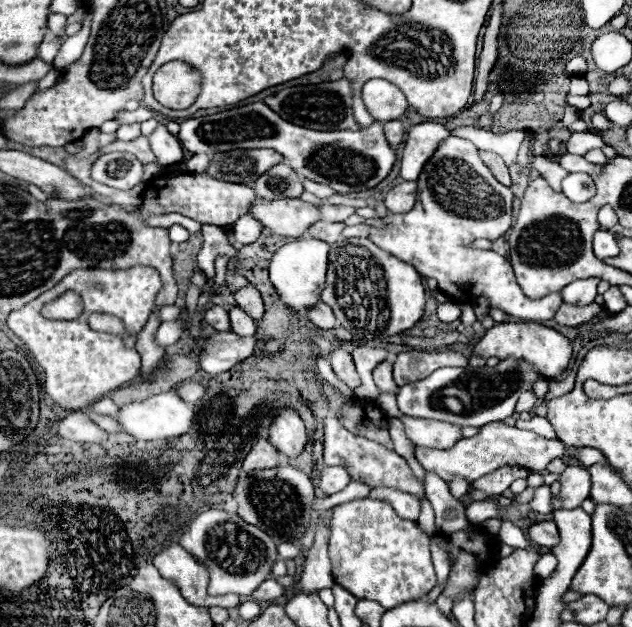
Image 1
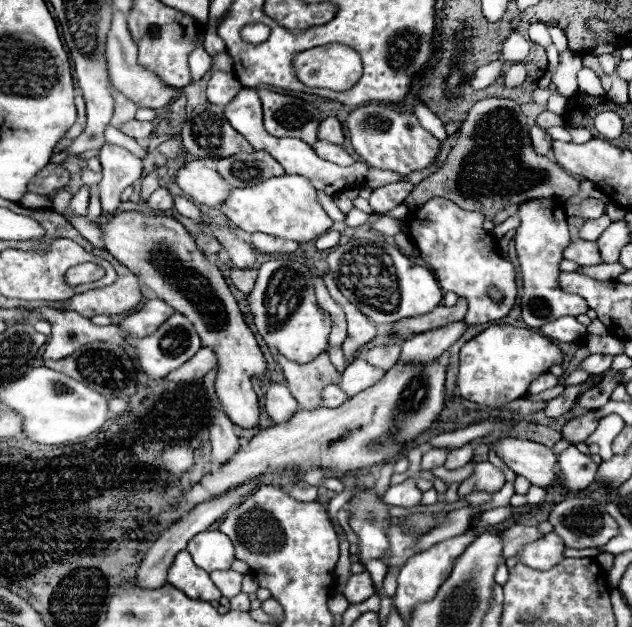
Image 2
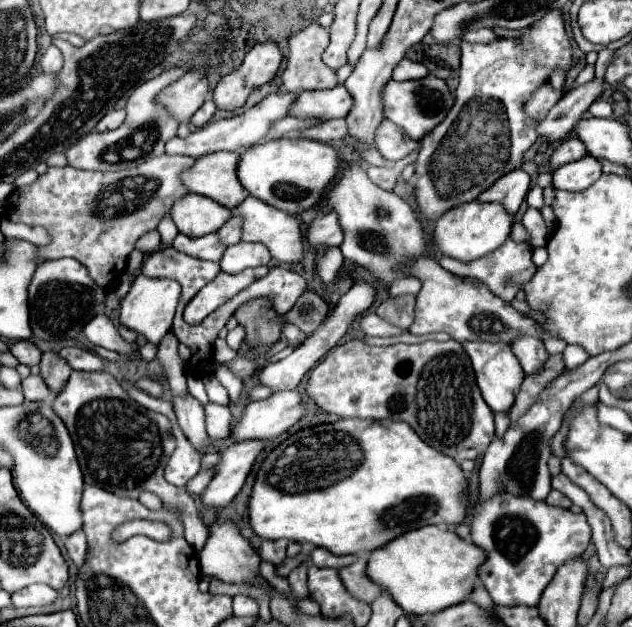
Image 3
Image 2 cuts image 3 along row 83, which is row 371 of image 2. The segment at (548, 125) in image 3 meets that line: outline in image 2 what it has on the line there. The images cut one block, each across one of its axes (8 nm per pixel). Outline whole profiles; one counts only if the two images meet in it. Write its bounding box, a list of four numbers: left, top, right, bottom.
[580,354,614,376]

